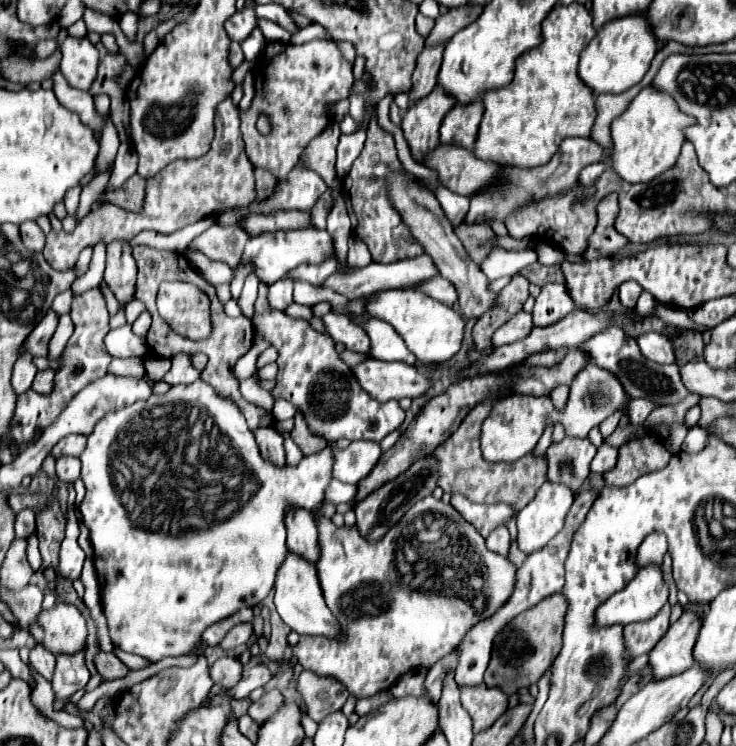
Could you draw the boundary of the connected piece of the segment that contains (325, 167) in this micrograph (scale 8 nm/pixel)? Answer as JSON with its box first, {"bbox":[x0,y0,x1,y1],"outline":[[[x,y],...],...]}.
{"bbox":[302,123,340,191],"outline":[[[330,123],[330,127],[326,127],[326,131],[322,131],[322,135],[318,135],[318,139],[310,141],[308,147],[302,151],[302,161],[306,163],[308,169],[314,169],[316,173],[326,182],[328,189],[334,191],[338,183],[336,177],[336,145],[338,145],[338,137],[340,137],[340,127],[338,123]]]}

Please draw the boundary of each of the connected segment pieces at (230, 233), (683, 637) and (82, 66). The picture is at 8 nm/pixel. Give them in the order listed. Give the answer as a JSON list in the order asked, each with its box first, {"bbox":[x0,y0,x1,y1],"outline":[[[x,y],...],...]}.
[{"bbox":[188,225,244,267],"outline":[[[212,225],[206,233],[196,237],[188,247],[204,253],[214,261],[224,261],[230,267],[238,265],[240,255],[244,251],[244,233],[240,235],[240,227],[220,227]]]},{"bbox":[650,609,702,679],"outline":[[[684,609],[680,619],[670,625],[666,635],[650,651],[650,665],[656,679],[666,679],[686,671],[694,663],[692,649],[702,627],[702,611]]]},{"bbox":[60,37,98,91],"outline":[[[66,37],[62,43],[62,63],[60,71],[66,77],[66,81],[80,89],[88,91],[92,81],[96,79],[96,69],[98,69],[98,49],[84,39],[74,39]]]}]

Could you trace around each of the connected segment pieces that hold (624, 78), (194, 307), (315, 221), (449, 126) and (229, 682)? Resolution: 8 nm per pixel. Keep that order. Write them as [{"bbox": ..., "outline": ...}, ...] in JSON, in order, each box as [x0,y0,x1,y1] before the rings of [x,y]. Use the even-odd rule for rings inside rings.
[{"bbox":[578,15,658,95],"outline":[[[630,15],[630,19],[618,19],[618,23],[606,23],[602,31],[596,31],[596,37],[580,55],[578,75],[592,87],[594,95],[600,93],[622,93],[636,85],[650,67],[658,51],[654,33],[650,31],[650,21],[646,15]]]},{"bbox":[158,283,210,339],"outline":[[[162,283],[158,291],[158,313],[176,333],[188,339],[210,335],[210,301],[190,283]]]},{"bbox":[310,193,334,229],"outline":[[[324,193],[324,195],[318,199],[318,203],[312,207],[312,211],[310,211],[310,215],[312,215],[310,225],[312,225],[312,227],[322,227],[322,229],[326,229],[326,217],[328,217],[332,205],[334,205],[332,195],[330,195],[330,193]]]},{"bbox":[440,99,482,151],"outline":[[[478,99],[478,103],[470,103],[470,107],[452,107],[452,111],[442,121],[440,141],[446,145],[460,145],[472,151],[482,113],[482,99]]]},{"bbox":[210,655,242,687],"outline":[[[224,655],[210,665],[210,679],[222,687],[234,687],[242,679],[242,663],[230,655]]]}]

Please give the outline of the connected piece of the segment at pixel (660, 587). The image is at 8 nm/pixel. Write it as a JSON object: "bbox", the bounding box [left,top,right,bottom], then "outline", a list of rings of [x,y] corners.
{"bbox":[596,565,668,627],"outline":[[[646,565],[644,569],[638,571],[638,575],[634,577],[634,581],[618,591],[616,595],[612,595],[606,603],[602,603],[596,611],[596,623],[598,627],[608,627],[608,625],[626,625],[626,623],[634,623],[634,621],[646,621],[652,619],[666,603],[668,603],[668,583],[664,581],[664,573],[662,573],[662,565]]]}

